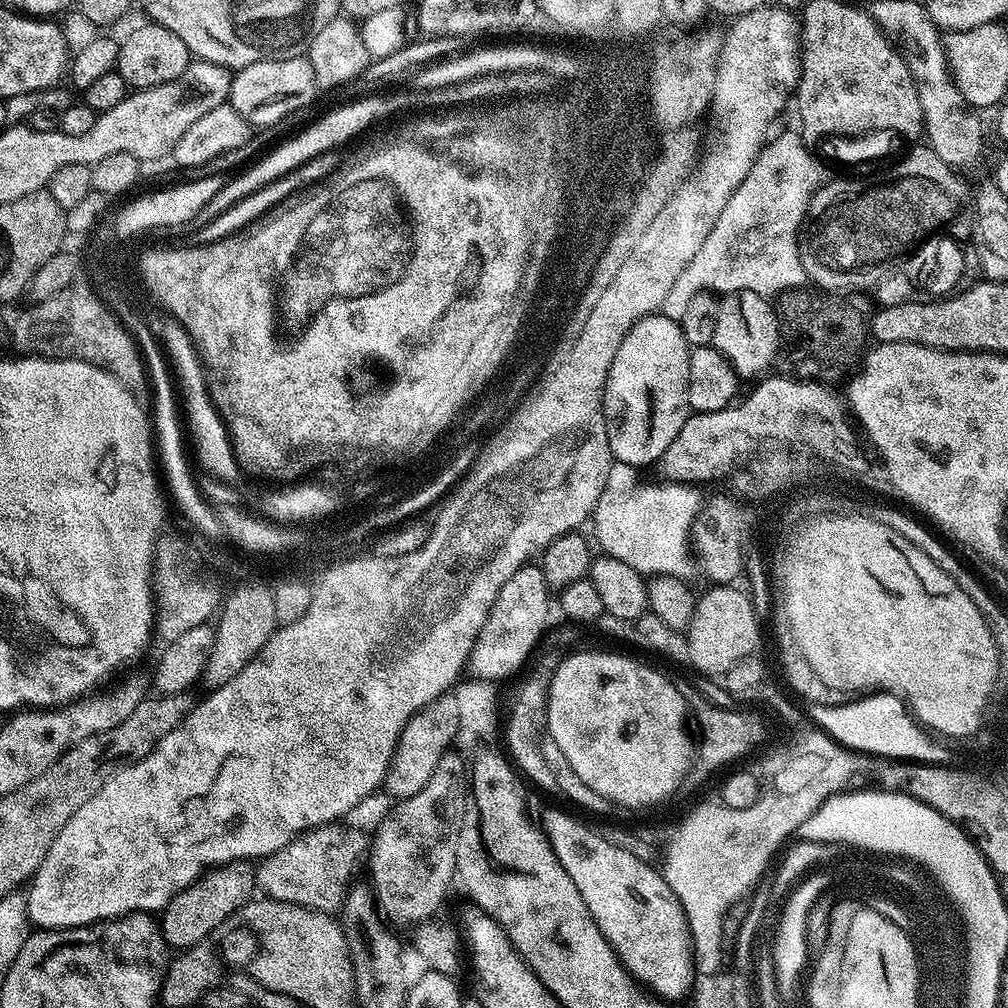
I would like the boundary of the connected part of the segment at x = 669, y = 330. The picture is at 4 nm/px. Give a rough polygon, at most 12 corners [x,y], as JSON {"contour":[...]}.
{"contour":[[635,324],[604,387],[613,461],[660,462],[685,420],[690,346]]}

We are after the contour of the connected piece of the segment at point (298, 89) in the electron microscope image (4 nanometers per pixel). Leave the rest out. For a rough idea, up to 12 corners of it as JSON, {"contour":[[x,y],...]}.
{"contour":[[304,56],[254,62],[227,103],[261,129],[317,92]]}

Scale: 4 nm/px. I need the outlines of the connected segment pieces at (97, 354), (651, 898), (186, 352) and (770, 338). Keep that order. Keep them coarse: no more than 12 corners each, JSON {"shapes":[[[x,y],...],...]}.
{"shapes":[[[83,282],[29,303],[20,354],[85,360],[129,390],[146,367]],[[538,824],[633,981],[675,1002],[692,942],[663,877],[596,828]],[[187,330],[166,342],[184,374],[184,424],[202,470],[235,483],[240,467]],[[767,299],[720,300],[711,347],[737,377],[769,371],[781,347]]]}

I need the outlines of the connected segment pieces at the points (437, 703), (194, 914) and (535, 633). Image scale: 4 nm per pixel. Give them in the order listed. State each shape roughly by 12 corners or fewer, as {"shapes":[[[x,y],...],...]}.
{"shapes":[[[445,694],[410,718],[382,785],[418,794],[460,735]],[[209,868],[163,908],[172,950],[195,948],[257,892],[256,870]],[[519,568],[477,634],[467,671],[501,682],[548,624],[546,574]]]}

